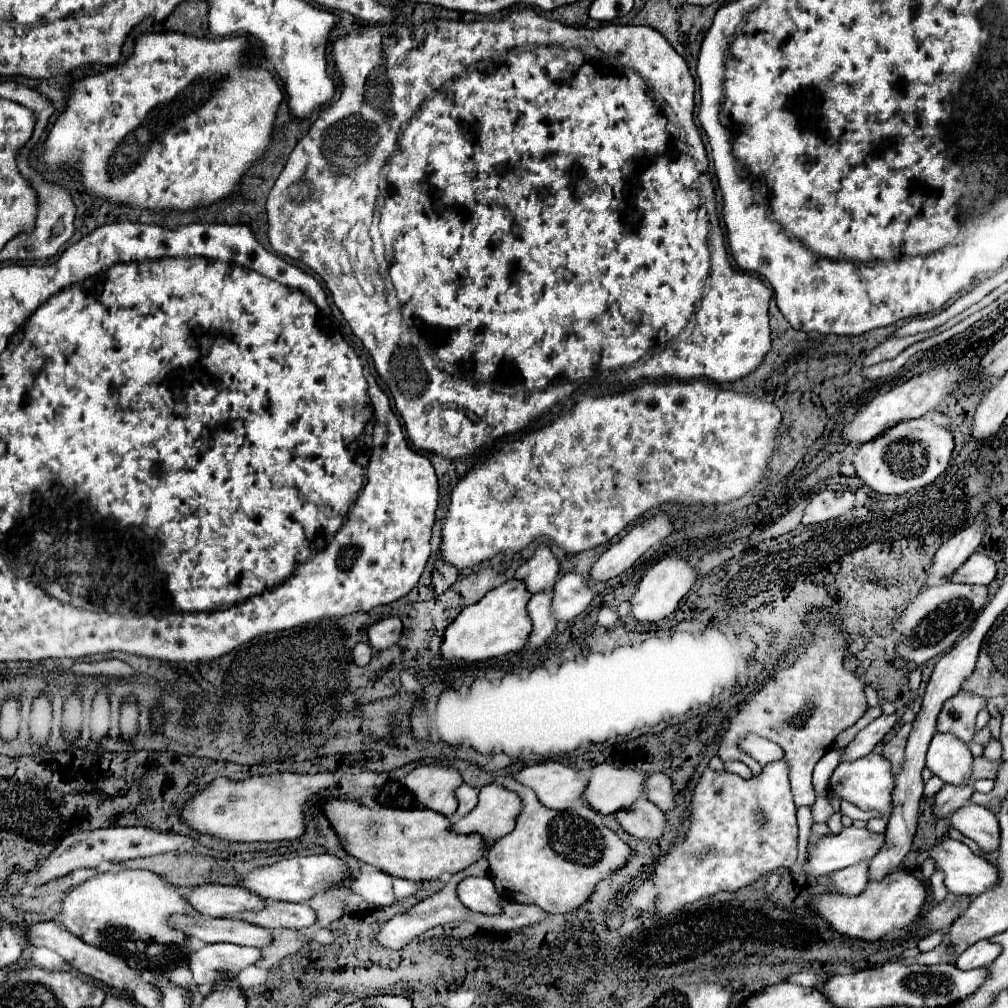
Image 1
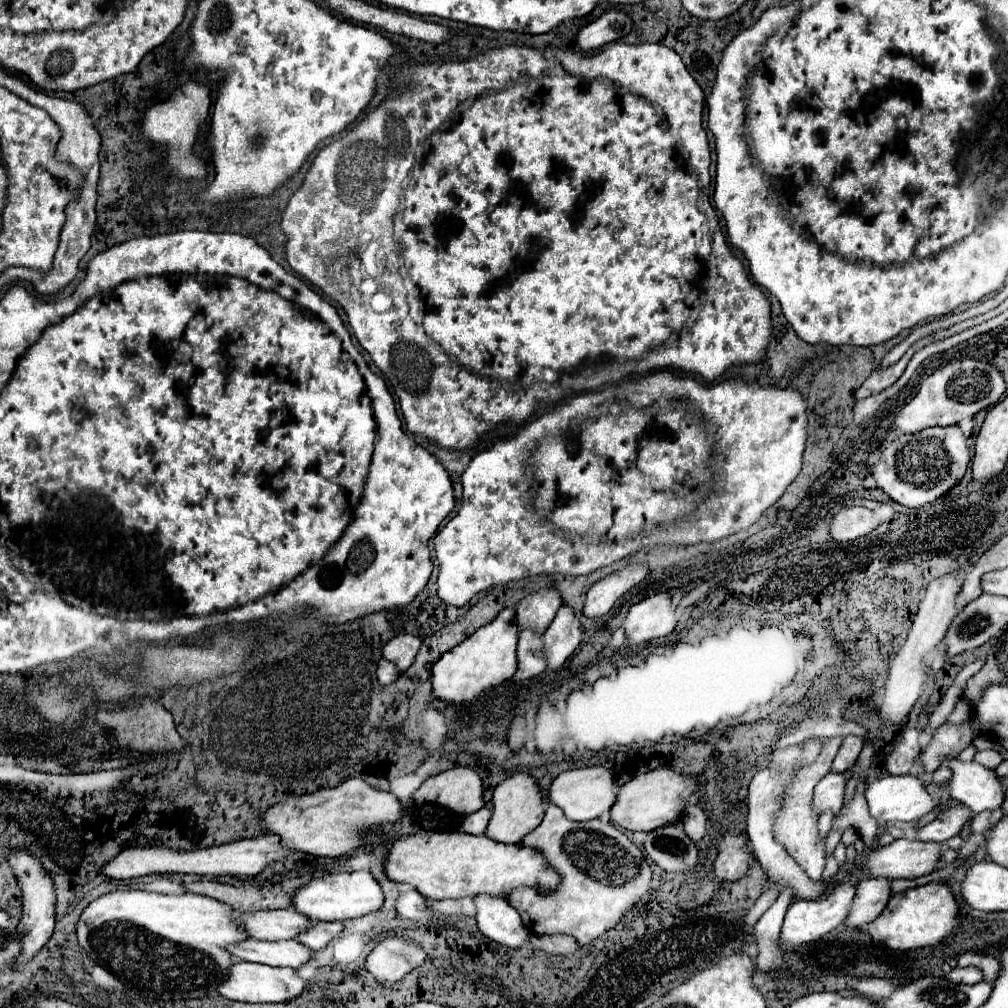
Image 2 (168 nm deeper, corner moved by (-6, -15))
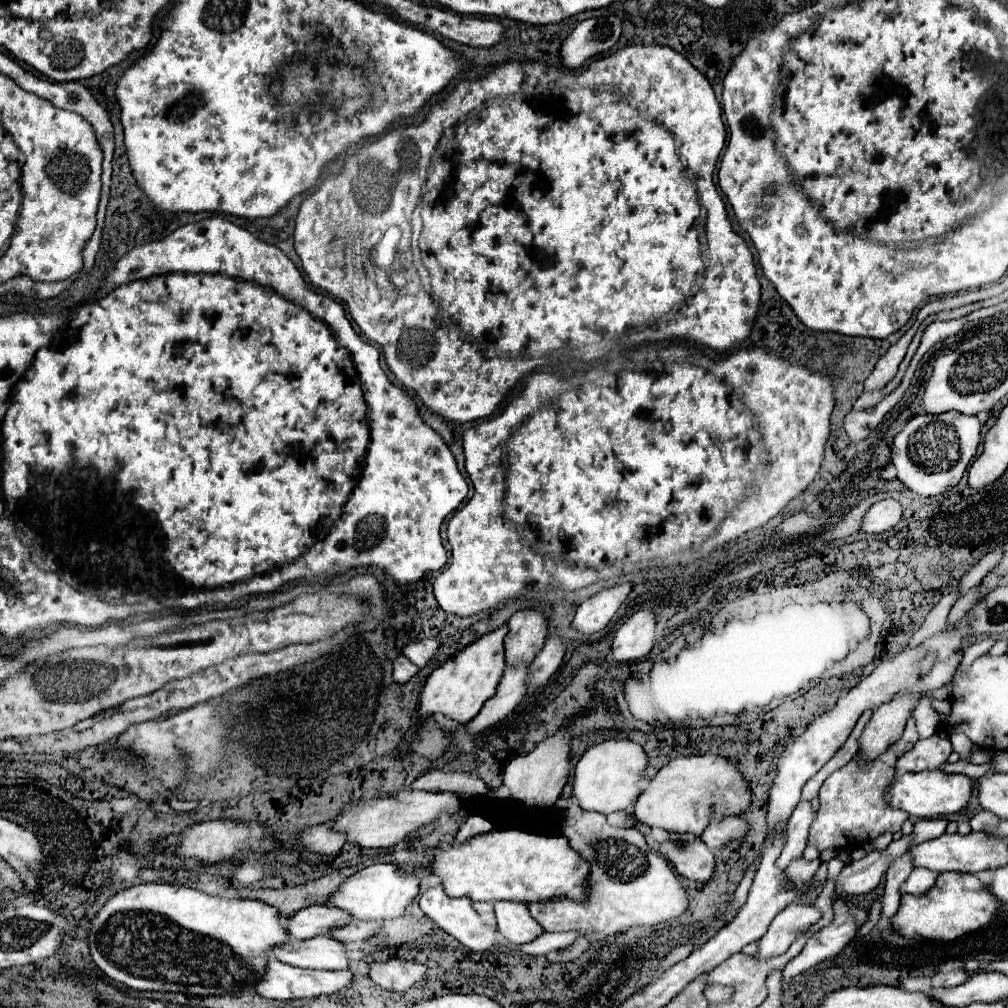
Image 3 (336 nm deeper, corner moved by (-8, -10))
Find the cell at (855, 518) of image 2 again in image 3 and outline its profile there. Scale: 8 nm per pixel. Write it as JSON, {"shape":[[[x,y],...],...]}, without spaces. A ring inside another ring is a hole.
{"shape":[[[884,499],[872,505],[864,517],[862,531],[866,533],[884,533],[892,529],[902,519],[904,507],[896,499]]]}

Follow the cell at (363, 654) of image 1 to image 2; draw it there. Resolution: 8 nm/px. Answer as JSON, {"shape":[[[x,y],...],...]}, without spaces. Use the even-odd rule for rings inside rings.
{"shape":[[[384,658],[378,662],[376,678],[378,678],[378,682],[380,682],[380,684],[392,684],[398,676],[400,676],[400,674],[398,674],[398,670],[394,668],[394,664],[392,664],[392,662],[388,662],[388,660],[384,660]]]}

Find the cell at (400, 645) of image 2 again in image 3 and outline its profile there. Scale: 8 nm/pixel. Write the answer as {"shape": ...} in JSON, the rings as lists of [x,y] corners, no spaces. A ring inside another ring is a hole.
{"shape":[[[424,639],[424,641],[408,643],[402,653],[404,653],[414,665],[418,665],[418,667],[422,669],[422,667],[426,667],[426,665],[434,659],[434,655],[438,653],[438,649],[440,649],[440,643],[438,643],[436,639]]]}

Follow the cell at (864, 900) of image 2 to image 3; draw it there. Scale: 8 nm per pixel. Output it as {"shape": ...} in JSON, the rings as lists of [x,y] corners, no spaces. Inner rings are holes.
{"shape":[[[836,899],[834,903],[834,921],[816,931],[804,945],[804,949],[800,951],[800,955],[796,955],[782,971],[782,991],[788,991],[790,981],[800,975],[802,971],[822,963],[828,957],[838,955],[848,941],[852,941],[852,937],[856,935],[858,927],[854,921],[854,917],[848,913],[848,905],[850,901],[844,899]]]}

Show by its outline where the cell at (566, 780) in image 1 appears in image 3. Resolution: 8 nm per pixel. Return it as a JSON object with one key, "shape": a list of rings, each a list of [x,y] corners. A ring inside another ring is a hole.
{"shape":[[[608,739],[594,747],[590,747],[576,765],[574,777],[574,797],[580,807],[586,811],[598,813],[614,813],[622,809],[630,809],[644,785],[644,771],[648,767],[648,755],[644,747],[630,739]]]}

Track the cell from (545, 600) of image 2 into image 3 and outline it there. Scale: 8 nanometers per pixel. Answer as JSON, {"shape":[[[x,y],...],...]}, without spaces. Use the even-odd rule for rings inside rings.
{"shape":[[[518,611],[516,615],[512,615],[512,619],[508,621],[508,635],[504,639],[504,651],[506,651],[506,665],[528,665],[540,651],[546,639],[546,619],[542,613],[538,611]]]}

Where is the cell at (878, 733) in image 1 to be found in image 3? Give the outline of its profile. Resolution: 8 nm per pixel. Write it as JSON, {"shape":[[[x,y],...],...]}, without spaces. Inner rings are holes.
{"shape":[[[800,801],[794,809],[794,813],[790,815],[788,819],[788,825],[786,825],[786,835],[784,835],[784,849],[782,849],[782,855],[778,857],[776,865],[780,869],[786,869],[788,863],[792,859],[798,859],[804,849],[806,849],[806,839],[808,839],[808,831],[810,831],[810,825],[814,821],[814,813],[812,813],[812,807],[810,803],[806,801]]]}

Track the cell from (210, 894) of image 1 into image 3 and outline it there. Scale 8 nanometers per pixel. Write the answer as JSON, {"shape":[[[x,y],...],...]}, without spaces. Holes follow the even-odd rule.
{"shape":[[[312,905],[298,911],[288,919],[288,933],[292,939],[312,939],[316,935],[328,935],[332,929],[344,927],[352,921],[352,917],[338,907],[328,905]]]}

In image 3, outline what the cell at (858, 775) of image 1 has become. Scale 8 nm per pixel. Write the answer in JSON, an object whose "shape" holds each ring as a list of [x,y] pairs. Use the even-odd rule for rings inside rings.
{"shape":[[[942,769],[904,773],[896,779],[896,783],[890,789],[890,805],[910,813],[912,817],[924,817],[924,819],[948,817],[948,815],[960,813],[968,805],[968,801],[972,797],[972,789],[974,789],[974,781],[962,773],[950,775]]]}

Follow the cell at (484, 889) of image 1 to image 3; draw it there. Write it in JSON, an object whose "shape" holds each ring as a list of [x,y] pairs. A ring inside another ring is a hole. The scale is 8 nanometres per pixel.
{"shape":[[[496,901],[496,921],[498,931],[514,945],[530,943],[544,933],[544,929],[532,919],[528,907],[516,901]]]}

